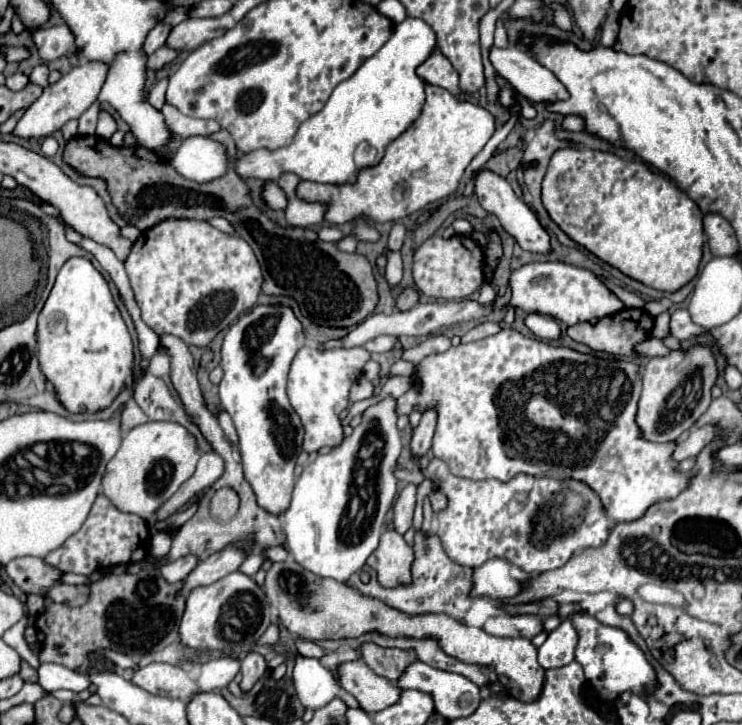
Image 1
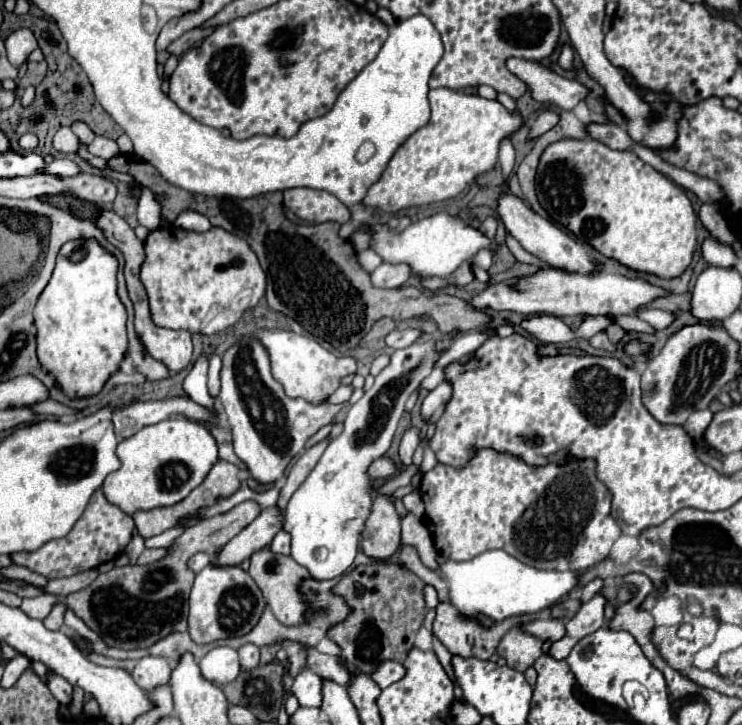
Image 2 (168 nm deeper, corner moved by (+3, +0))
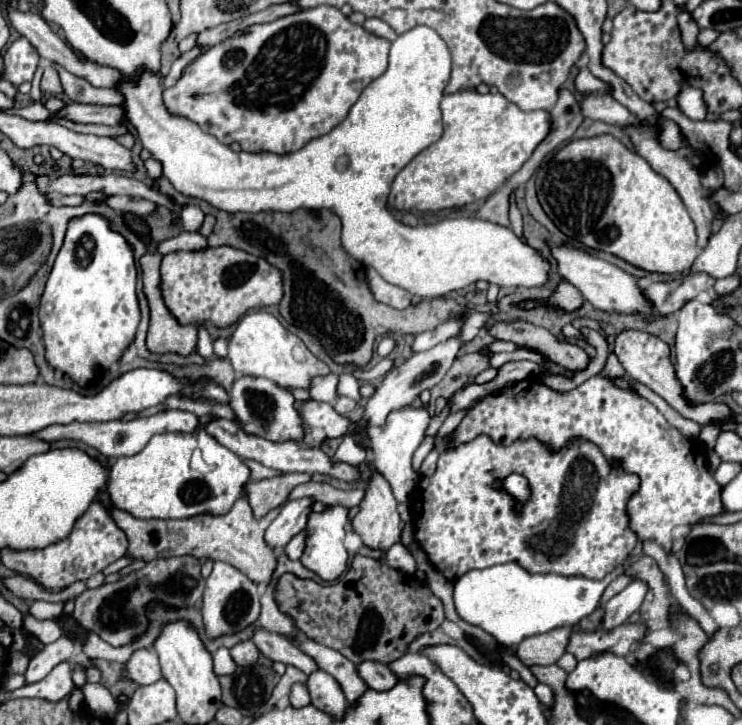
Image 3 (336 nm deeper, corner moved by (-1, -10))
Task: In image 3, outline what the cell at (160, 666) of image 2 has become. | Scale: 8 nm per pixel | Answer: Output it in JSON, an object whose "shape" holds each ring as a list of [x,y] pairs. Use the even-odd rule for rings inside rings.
{"shape":[[[136,651],[130,661],[126,663],[126,673],[132,681],[136,681],[138,685],[150,685],[162,679],[162,671],[160,671],[160,663],[158,663],[158,653],[156,651]]]}

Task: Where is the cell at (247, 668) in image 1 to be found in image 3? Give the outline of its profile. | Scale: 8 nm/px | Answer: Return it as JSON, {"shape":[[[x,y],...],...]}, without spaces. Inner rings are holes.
{"shape":[[[242,641],[230,649],[230,655],[236,661],[236,665],[256,665],[260,651],[258,647],[254,647],[252,641]]]}

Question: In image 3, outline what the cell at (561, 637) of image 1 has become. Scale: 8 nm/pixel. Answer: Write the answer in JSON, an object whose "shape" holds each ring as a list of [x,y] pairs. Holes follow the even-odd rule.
{"shape":[[[632,581],[624,591],[614,595],[608,601],[608,605],[604,607],[602,629],[612,631],[612,629],[620,627],[634,611],[640,609],[644,595],[646,595],[646,583],[642,583],[642,581]]]}

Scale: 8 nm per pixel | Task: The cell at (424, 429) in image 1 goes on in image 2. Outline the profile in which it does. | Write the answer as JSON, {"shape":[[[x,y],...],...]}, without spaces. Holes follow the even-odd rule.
{"shape":[[[444,381],[440,383],[436,389],[430,391],[430,395],[424,399],[422,403],[422,415],[428,419],[428,421],[438,421],[440,415],[444,413],[446,409],[446,403],[450,401],[452,397],[452,383]]]}

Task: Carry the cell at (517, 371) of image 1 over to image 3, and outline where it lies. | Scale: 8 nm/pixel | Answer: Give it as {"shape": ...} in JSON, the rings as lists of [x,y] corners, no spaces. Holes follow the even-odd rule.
{"shape":[[[594,375],[588,381],[584,381],[580,387],[566,391],[566,393],[548,387],[538,379],[532,379],[530,383],[526,379],[510,387],[504,387],[498,393],[486,395],[480,403],[476,403],[476,407],[468,409],[460,425],[454,429],[450,441],[446,443],[446,449],[456,447],[460,443],[468,443],[470,439],[476,439],[478,435],[488,435],[490,439],[494,439],[494,443],[514,443],[518,439],[534,437],[542,441],[550,451],[560,451],[562,447],[568,447],[574,439],[586,439],[604,453],[606,461],[612,467],[638,475],[640,487],[628,499],[630,529],[638,535],[638,541],[642,543],[642,551],[650,555],[658,563],[660,571],[666,575],[670,593],[682,605],[682,609],[700,623],[706,635],[712,635],[718,629],[718,625],[714,623],[710,613],[704,609],[704,605],[698,599],[690,597],[684,585],[684,573],[680,569],[680,563],[676,557],[672,557],[670,549],[672,549],[672,529],[676,525],[694,525],[708,517],[726,513],[722,511],[722,499],[718,499],[718,491],[722,491],[722,487],[714,481],[714,477],[708,471],[706,451],[702,449],[702,445],[696,439],[684,437],[676,427],[672,427],[666,421],[666,417],[650,401],[646,401],[640,395],[634,395],[632,391],[622,391],[622,387],[614,387],[614,379],[604,377],[604,375]]]}

